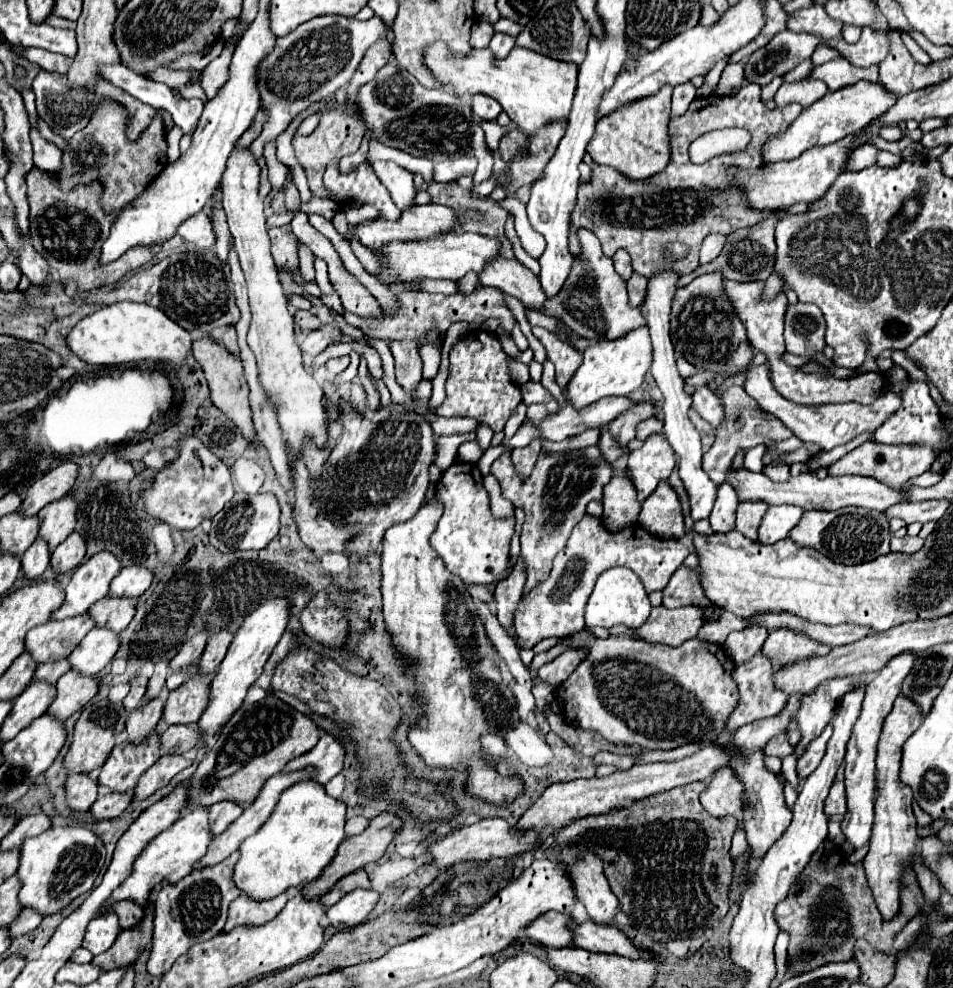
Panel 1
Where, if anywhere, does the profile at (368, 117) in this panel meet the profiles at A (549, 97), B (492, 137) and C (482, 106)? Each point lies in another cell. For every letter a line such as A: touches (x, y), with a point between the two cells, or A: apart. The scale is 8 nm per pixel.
A: touches (459, 95)
B: touches (484, 136)
C: touches (472, 110)

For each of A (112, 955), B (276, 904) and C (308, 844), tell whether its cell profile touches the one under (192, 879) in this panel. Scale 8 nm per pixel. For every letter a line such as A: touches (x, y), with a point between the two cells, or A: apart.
A: touches (152, 922)
B: touches (228, 910)
C: touches (233, 872)

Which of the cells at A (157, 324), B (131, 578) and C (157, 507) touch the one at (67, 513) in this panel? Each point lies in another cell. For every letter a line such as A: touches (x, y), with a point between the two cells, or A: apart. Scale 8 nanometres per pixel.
A: apart
B: apart
C: apart

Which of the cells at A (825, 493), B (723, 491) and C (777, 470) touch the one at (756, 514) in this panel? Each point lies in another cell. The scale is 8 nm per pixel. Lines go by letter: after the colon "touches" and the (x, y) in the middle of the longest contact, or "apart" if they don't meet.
A: touches (755, 501)
B: touches (736, 513)
C: apart

